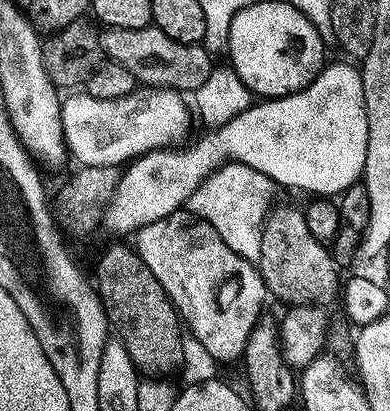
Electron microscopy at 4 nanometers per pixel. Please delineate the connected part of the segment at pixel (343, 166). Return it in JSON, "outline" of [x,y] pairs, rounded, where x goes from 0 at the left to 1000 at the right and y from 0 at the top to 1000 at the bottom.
{"outline":[[[882,151],[838,153],[803,182],[792,207],[754,229],[723,238],[679,241],[649,251],[579,304],[526,319],[523,331],[462,365],[415,365],[423,355],[446,355],[477,336],[487,316],[490,260],[454,219],[385,214],[362,229],[321,229],[315,238],[256,243],[218,224],[190,224],[162,246],[159,309],[164,341],[182,387],[203,406],[295,404],[331,384],[349,387],[323,414],[310,416],[305,443],[285,487],[262,526],[264,560],[292,569],[290,577],[318,579],[341,572],[379,545],[415,535],[464,509],[492,470],[510,457],[536,426],[556,409],[587,394],[631,401],[690,431],[705,450],[733,453],[821,482],[872,477],[892,455],[915,450],[928,436],[933,399],[941,397],[944,287],[933,209],[926,173],[908,158]]]}

